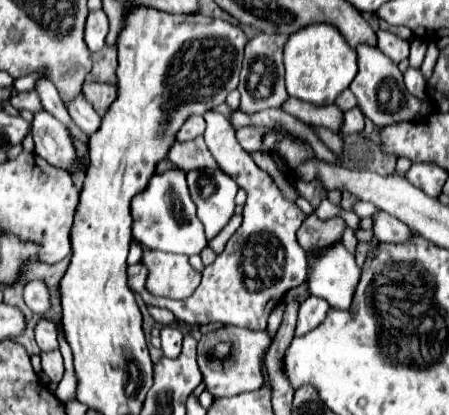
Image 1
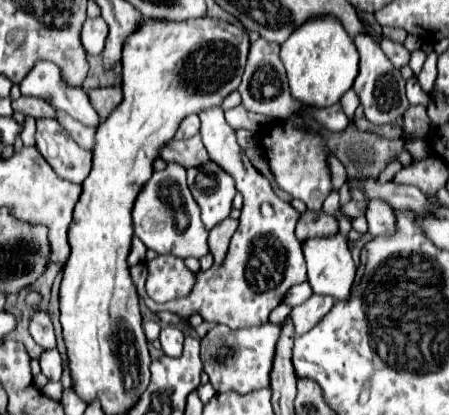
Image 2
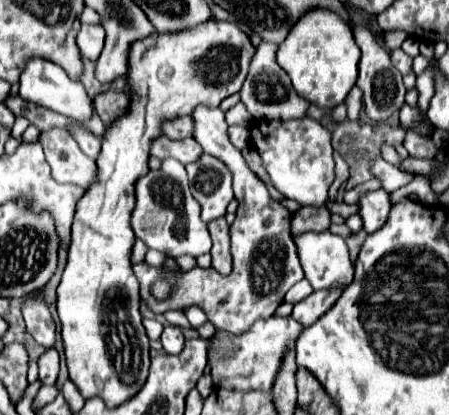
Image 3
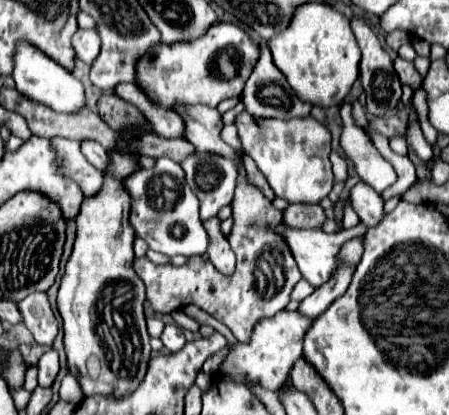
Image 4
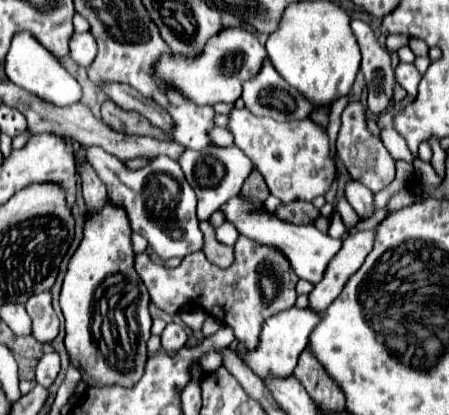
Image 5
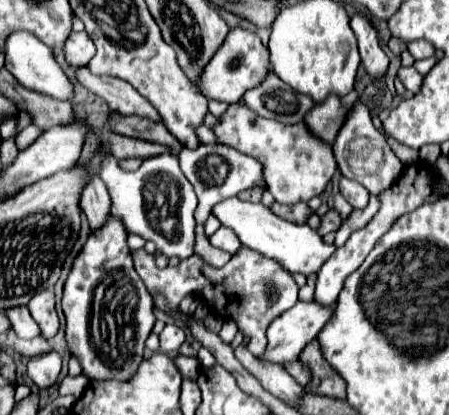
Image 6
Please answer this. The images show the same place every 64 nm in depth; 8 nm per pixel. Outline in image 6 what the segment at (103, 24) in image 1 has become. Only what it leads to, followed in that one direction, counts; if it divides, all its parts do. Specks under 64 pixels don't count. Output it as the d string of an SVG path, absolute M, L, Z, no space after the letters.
M72 32L64 44L64 56L70 66L86 66L96 54L96 46L86 32Z

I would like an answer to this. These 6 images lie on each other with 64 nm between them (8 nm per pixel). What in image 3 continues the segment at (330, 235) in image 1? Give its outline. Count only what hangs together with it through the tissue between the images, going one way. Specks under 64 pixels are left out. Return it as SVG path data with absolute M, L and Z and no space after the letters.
M302 206L292 214L292 234L302 234L308 230L322 232L328 230L330 226L330 212L326 206L312 208L312 206Z

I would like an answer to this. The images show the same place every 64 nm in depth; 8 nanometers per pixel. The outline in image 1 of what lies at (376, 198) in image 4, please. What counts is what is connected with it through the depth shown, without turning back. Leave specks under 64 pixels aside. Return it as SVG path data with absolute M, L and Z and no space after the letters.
M378 210L372 216L372 220L374 220L374 226L372 226L374 238L380 242L402 242L410 238L410 228L384 210Z

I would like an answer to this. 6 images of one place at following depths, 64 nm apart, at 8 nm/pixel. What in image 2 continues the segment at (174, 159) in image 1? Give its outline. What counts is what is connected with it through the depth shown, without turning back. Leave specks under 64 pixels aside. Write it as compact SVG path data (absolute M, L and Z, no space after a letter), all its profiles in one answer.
M192 136L188 140L170 140L164 144L164 150L160 150L160 158L166 162L178 162L184 168L200 166L210 160L200 136Z

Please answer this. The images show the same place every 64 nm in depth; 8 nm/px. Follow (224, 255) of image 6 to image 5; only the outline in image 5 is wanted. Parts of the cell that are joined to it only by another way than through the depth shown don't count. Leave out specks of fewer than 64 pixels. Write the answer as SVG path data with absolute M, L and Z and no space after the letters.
M200 222L200 230L204 234L204 248L202 252L206 254L206 258L220 266L220 268L228 268L232 262L234 262L234 252L230 246L224 246L216 240L214 236L214 228L208 224L208 222Z

